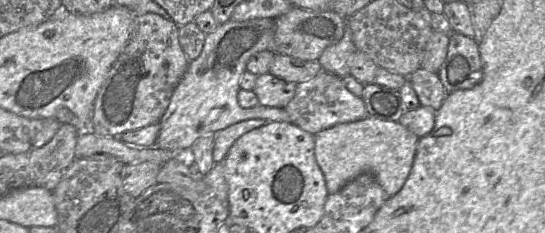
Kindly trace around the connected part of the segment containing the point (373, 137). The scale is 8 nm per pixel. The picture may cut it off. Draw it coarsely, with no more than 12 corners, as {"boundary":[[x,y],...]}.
{"boundary":[[367,116],[324,129],[315,158],[328,194],[369,173],[390,198],[419,137]]}

